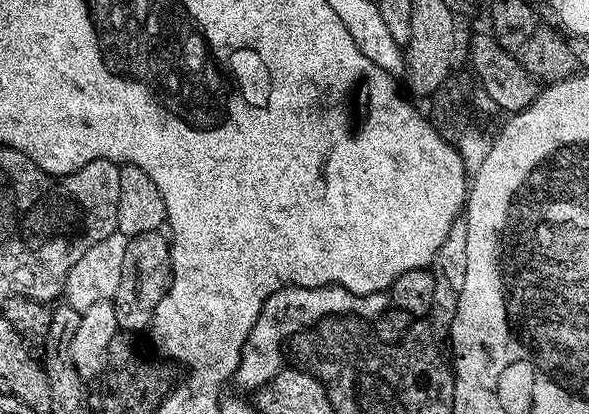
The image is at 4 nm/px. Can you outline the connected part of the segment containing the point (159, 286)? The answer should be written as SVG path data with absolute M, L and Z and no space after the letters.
M165 232L145 233L129 238L124 247L124 271L114 296L114 310L119 330L142 329L150 324L156 303L170 290L170 242Z

